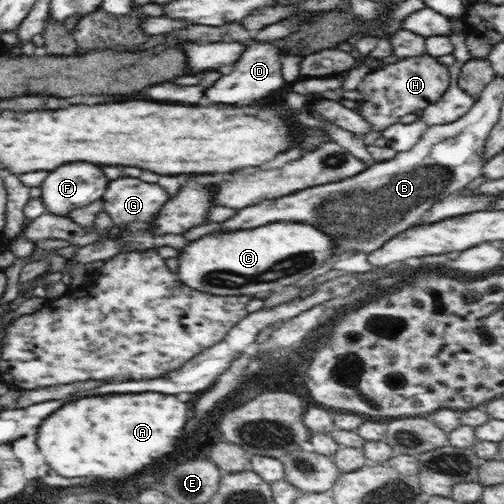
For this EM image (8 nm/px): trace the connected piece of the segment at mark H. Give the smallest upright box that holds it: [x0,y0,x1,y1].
[352,54,451,134]

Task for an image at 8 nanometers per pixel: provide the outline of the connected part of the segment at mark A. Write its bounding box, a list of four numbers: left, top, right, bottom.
[36,392,186,480]

